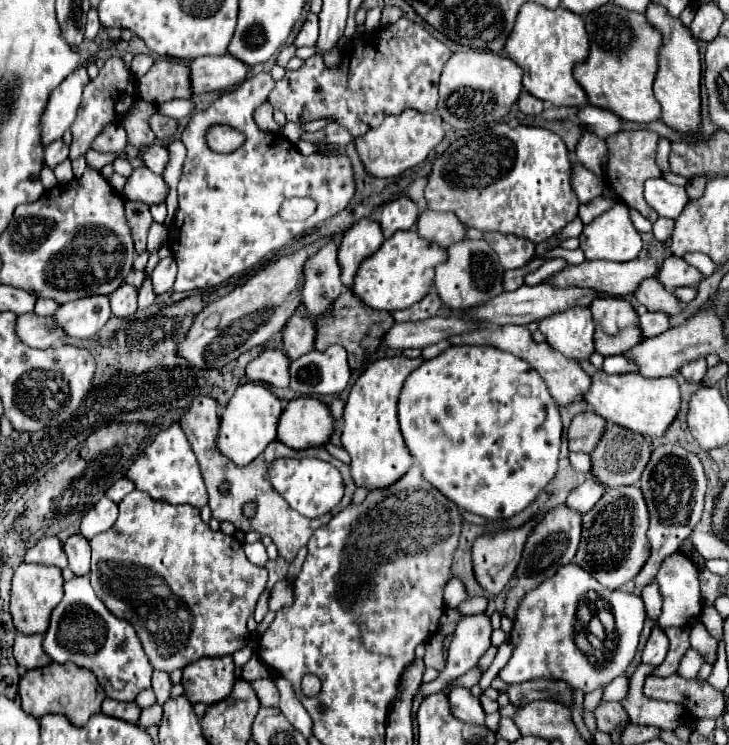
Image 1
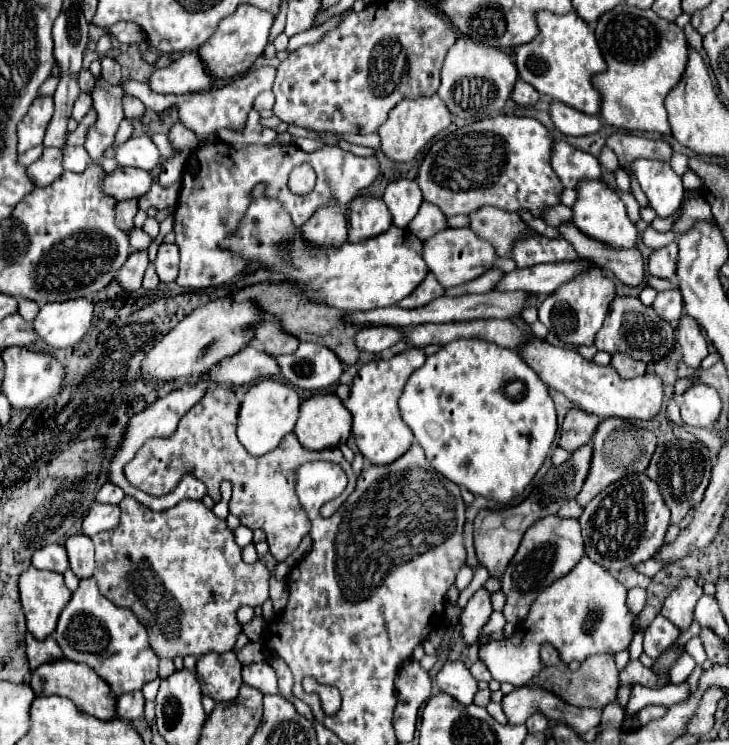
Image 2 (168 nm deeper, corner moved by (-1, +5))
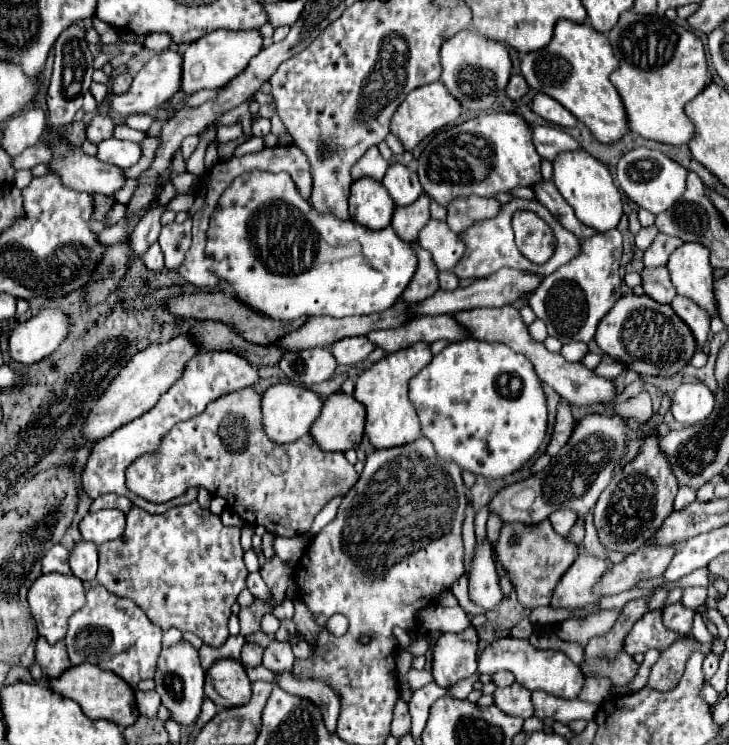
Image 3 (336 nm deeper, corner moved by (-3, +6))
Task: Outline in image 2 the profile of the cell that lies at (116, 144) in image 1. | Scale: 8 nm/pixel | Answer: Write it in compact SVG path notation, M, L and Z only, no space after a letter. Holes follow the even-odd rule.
M91 109L91 111L89 111L89 115L87 115L85 119L82 119L74 132L67 132L67 145L83 146L85 143L87 131L94 125L96 119L97 113L95 109Z

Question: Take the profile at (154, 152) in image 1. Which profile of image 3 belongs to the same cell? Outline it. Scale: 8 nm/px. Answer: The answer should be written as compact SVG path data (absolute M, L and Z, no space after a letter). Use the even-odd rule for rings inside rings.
M109 138L109 140L101 140L101 144L97 146L97 154L95 158L119 168L129 168L133 166L141 156L141 148L137 142L129 142L129 140L117 140L117 138Z

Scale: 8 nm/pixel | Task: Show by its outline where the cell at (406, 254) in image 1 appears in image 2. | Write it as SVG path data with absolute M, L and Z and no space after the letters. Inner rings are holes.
M263 187L253 191L253 203L243 217L239 231L221 243L223 249L243 255L251 261L263 261L273 271L287 271L297 283L307 283L315 301L339 307L343 311L369 311L375 307L397 305L413 289L419 287L429 269L423 257L423 243L407 229L389 227L379 237L361 243L343 243L339 249L311 249L303 243L279 201L263 197Z

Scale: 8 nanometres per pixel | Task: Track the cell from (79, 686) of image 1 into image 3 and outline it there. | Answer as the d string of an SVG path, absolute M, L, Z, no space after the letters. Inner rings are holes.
M93 664L73 666L67 672L63 672L59 678L51 678L49 686L67 698L73 698L81 706L83 714L89 718L103 718L103 720L115 722L123 728L135 724L135 720L137 720L135 690L129 688L129 684L125 684L125 680L121 680L117 674L105 672Z

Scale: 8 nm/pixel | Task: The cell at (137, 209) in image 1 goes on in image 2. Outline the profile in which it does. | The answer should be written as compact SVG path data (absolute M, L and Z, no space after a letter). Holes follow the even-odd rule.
M129 199L129 201L119 201L117 205L117 225L123 229L123 231L131 231L135 225L133 225L133 219L139 211L139 205L137 205L137 199Z

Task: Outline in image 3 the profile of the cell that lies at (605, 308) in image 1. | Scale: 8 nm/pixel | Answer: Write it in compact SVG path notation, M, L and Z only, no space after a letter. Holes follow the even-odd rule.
M645 294L621 296L621 300L617 300L617 304L605 314L605 320L601 320L595 342L605 354L641 376L675 376L689 364L697 350L693 332L689 332L673 308L669 304L657 304Z

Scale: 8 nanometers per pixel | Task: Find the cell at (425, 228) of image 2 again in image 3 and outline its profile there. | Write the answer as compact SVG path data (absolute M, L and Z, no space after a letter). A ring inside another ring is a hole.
M421 194L413 204L405 208L395 208L391 226L401 240L415 242L419 230L427 224L427 220L429 220L429 198Z

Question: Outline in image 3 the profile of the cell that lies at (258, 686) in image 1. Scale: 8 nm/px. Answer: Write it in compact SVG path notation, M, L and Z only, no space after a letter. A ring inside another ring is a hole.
M247 642L241 650L241 662L247 666L259 666L263 658L263 648L259 644L251 644Z

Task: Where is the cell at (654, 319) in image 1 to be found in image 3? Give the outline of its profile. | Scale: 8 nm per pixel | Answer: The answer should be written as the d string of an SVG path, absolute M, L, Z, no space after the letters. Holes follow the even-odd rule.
M643 268L641 270L641 286L647 296L657 300L659 304L669 304L677 294L667 268Z

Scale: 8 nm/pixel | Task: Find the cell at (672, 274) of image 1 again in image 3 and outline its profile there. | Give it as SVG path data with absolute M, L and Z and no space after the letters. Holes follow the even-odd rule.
M657 234L655 240L651 242L651 246L645 250L643 254L643 262L647 268L653 266L665 266L669 256L673 254L673 250L677 250L681 244L681 240L677 240L675 236L665 236L665 234Z

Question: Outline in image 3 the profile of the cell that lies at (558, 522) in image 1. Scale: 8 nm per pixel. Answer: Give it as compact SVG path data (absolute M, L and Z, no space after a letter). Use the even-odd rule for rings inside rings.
M549 520L541 524L503 524L497 540L497 562L509 572L509 578L515 586L519 602L527 608L549 606L553 590L565 570L579 556L579 546L567 544L563 536L559 536Z

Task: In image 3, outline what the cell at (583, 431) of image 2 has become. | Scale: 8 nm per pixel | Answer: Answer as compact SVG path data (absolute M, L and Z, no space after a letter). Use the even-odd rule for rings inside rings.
M561 402L557 406L557 420L555 420L555 428L553 428L553 434L551 434L551 442L547 446L549 456L555 456L561 450L561 446L569 440L573 426L575 426L575 418L571 414L571 408L569 408L567 402Z

